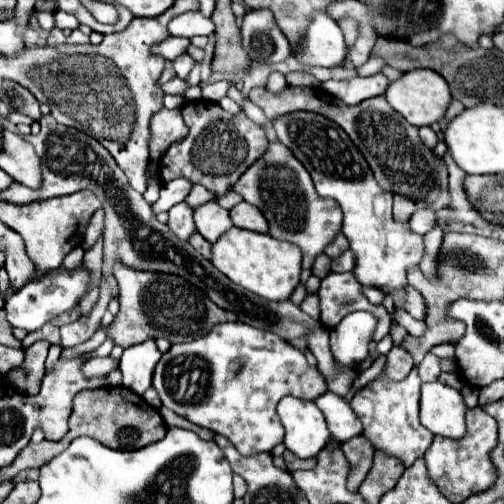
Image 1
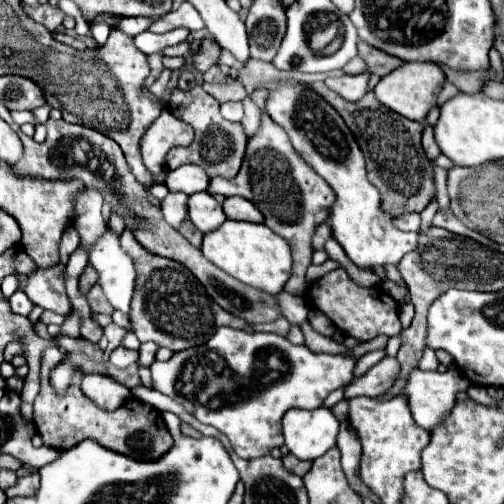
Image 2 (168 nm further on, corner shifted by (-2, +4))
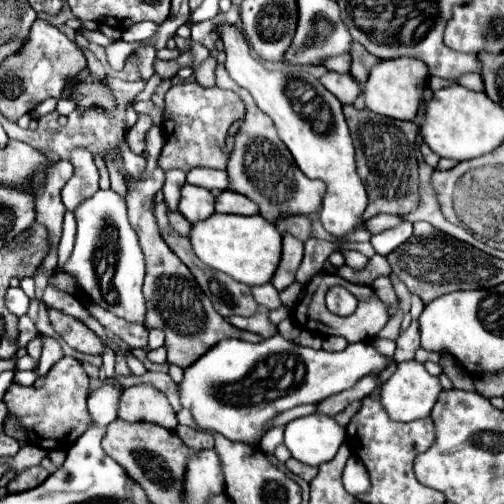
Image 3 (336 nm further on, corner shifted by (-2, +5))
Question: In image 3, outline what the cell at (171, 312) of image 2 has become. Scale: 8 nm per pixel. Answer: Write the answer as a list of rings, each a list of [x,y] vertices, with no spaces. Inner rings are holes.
[[[151,126],[151,130],[145,136],[147,168],[139,180],[131,180],[131,184],[127,184],[127,212],[129,212],[131,226],[135,228],[135,232],[139,236],[139,246],[143,248],[143,254],[145,254],[146,270],[145,284],[143,284],[143,294],[147,300],[145,328],[147,330],[163,328],[167,362],[187,368],[193,360],[203,356],[213,344],[217,344],[223,338],[239,338],[239,340],[247,340],[247,342],[261,342],[263,338],[259,334],[239,330],[233,324],[229,324],[227,318],[219,316],[219,312],[215,312],[211,300],[203,296],[203,290],[195,282],[189,268],[183,266],[183,262],[171,252],[171,248],[161,238],[159,226],[151,212],[151,200],[153,200],[155,192],[163,188],[163,180],[165,180],[165,172],[157,164],[165,142],[167,142],[167,138],[165,138],[163,128]]]

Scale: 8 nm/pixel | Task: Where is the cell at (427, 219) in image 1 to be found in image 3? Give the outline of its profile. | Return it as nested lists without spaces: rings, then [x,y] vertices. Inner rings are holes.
[[[379,214],[379,216],[373,216],[371,220],[367,220],[365,226],[367,226],[367,230],[371,234],[377,234],[377,232],[383,232],[383,230],[399,226],[401,222],[405,222],[403,216],[397,216],[397,214]]]

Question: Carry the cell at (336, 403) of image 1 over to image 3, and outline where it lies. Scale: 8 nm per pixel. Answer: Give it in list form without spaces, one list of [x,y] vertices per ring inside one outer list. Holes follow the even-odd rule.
[[[351,456],[347,460],[347,464],[345,464],[345,470],[343,470],[343,486],[353,496],[359,496],[359,494],[367,492],[369,486],[371,486],[371,480],[369,480],[367,470],[363,468],[363,462],[357,460],[355,456]]]

